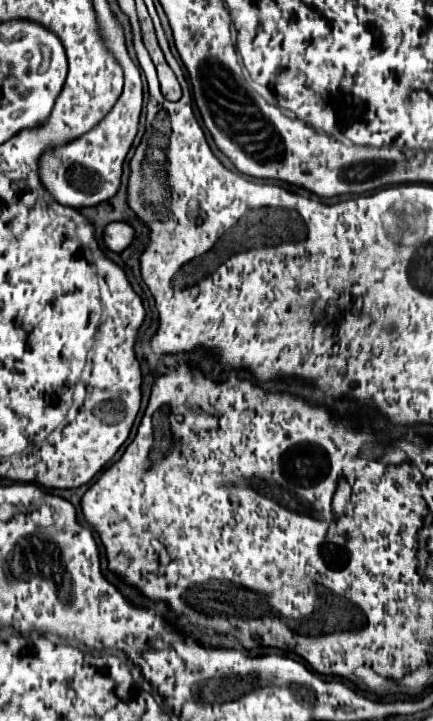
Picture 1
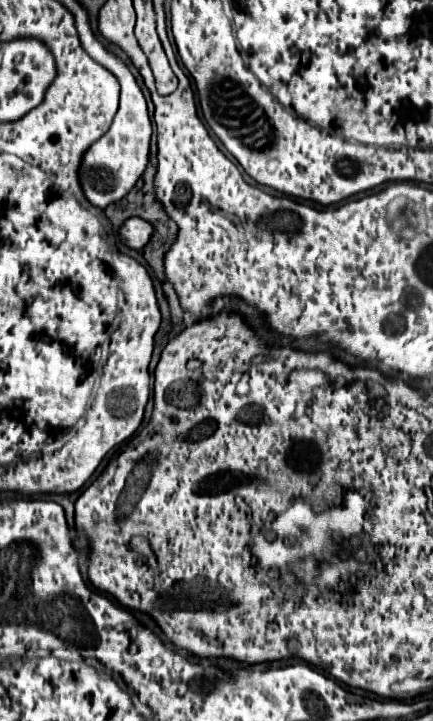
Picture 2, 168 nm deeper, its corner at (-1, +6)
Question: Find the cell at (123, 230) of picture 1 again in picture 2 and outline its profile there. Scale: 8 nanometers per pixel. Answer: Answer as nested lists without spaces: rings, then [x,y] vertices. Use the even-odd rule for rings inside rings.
[[[128,218],[124,222],[124,226],[120,228],[120,240],[128,246],[128,248],[134,248],[134,250],[142,250],[150,236],[154,232],[154,226],[142,218]]]

